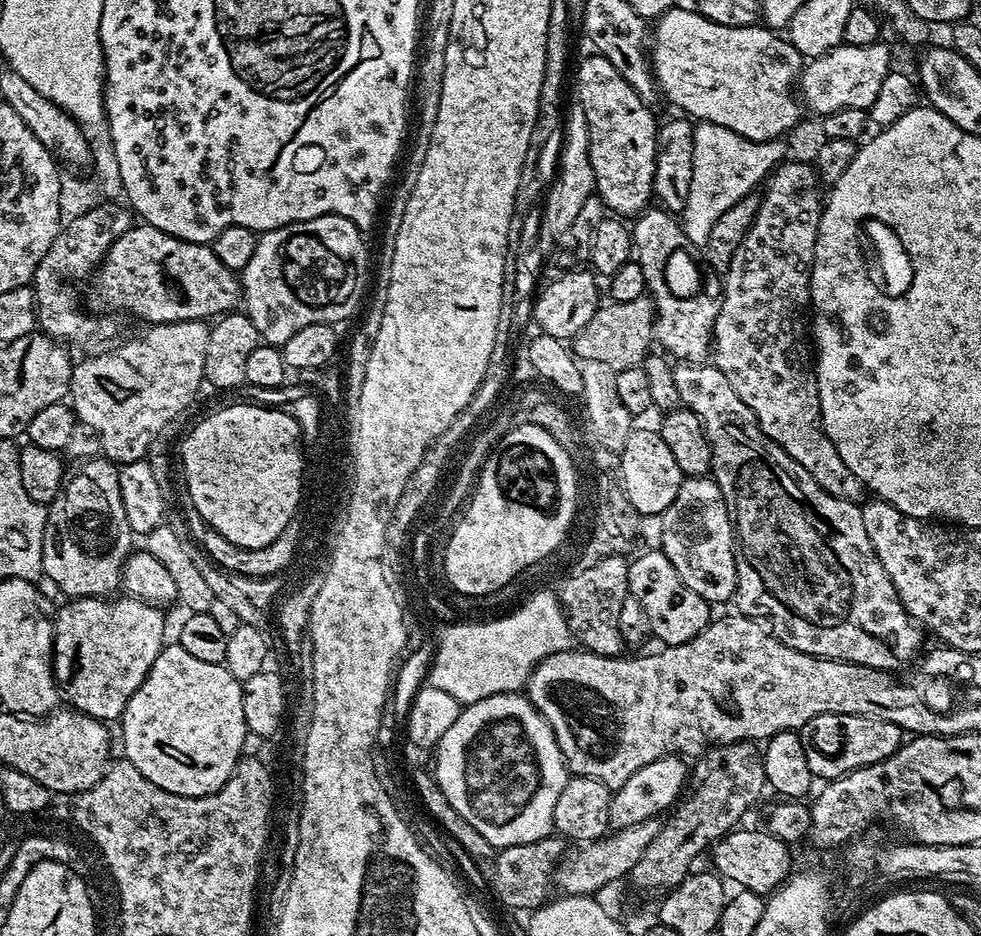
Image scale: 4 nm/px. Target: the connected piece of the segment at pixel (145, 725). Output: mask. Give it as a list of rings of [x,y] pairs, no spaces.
[[[178,642],[169,643],[161,648],[142,686],[134,690],[130,702],[124,707],[123,755],[131,764],[138,766],[138,770],[142,770],[154,786],[162,786],[162,790],[170,790],[170,794],[205,796],[217,792],[232,777],[236,764],[242,758],[243,738],[249,731],[242,714],[243,693],[243,683],[236,680],[223,664],[202,662],[186,654]]]

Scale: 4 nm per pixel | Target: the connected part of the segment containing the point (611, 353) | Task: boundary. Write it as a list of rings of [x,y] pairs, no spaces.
[[[645,294],[634,298],[634,302],[608,302],[597,308],[594,318],[582,326],[577,336],[573,336],[570,347],[577,360],[583,362],[606,362],[614,369],[635,368],[643,365],[644,357],[653,347],[653,328],[655,326],[655,306],[652,297]]]

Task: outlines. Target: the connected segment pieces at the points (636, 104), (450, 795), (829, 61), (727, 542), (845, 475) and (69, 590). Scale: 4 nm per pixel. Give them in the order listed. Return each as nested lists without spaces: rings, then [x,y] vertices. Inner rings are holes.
[[[591,54],[576,68],[576,96],[578,107],[582,114],[586,114],[586,126],[588,127],[588,153],[590,154],[590,166],[594,170],[596,186],[595,195],[609,208],[609,213],[620,218],[636,218],[649,207],[654,193],[654,170],[656,169],[656,133],[658,120],[652,117],[649,105],[636,93],[634,86],[614,70],[614,66],[605,56]]]
[[[503,692],[461,707],[457,721],[442,735],[434,753],[434,775],[442,794],[446,794],[450,806],[458,810],[493,848],[501,850],[515,844],[534,843],[553,835],[554,805],[570,773],[544,715],[530,703],[527,695]]]
[[[884,42],[870,46],[850,46],[843,43],[826,54],[809,59],[798,77],[798,92],[805,109],[823,118],[834,110],[862,108],[867,110],[882,87],[886,74],[893,67],[892,56]],[[804,95],[804,100],[803,96]],[[808,107],[808,108],[807,108]]]
[[[711,475],[689,476],[681,479],[678,494],[666,511],[660,513],[662,518],[662,550],[670,558],[670,566],[678,570],[678,578],[694,590],[709,605],[716,606],[723,600],[731,601],[736,595],[736,549],[738,547],[732,531],[732,519],[728,516],[722,490]]]
[[[781,163],[771,173],[767,181],[768,193],[763,193],[752,228],[746,238],[742,238],[742,246],[738,246],[727,272],[723,273],[724,301],[714,312],[710,360],[718,370],[722,370],[722,374],[726,374],[738,398],[750,406],[754,418],[760,423],[760,431],[785,457],[788,455],[794,463],[801,464],[808,471],[809,478],[817,484],[816,488],[821,493],[863,505],[866,499],[864,483],[854,478],[850,466],[838,458],[838,450],[834,442],[830,442],[820,420],[814,352],[810,347],[810,274],[816,227],[822,211],[822,184],[811,163],[788,163]]]
[[[103,454],[85,459],[81,464],[84,465],[82,465],[73,476],[71,473],[71,475],[67,477],[64,491],[61,491],[60,495],[56,497],[56,501],[48,508],[48,517],[46,518],[46,526],[44,527],[44,541],[42,542],[43,575],[45,577],[49,576],[49,578],[65,592],[65,597],[102,596],[108,598],[117,591],[117,589],[115,590],[116,587],[118,589],[121,587],[122,577],[124,575],[124,561],[127,560],[134,551],[134,545],[132,545],[134,533],[130,530],[130,522],[126,522],[126,510],[122,510],[122,490],[118,486],[119,467]]]

